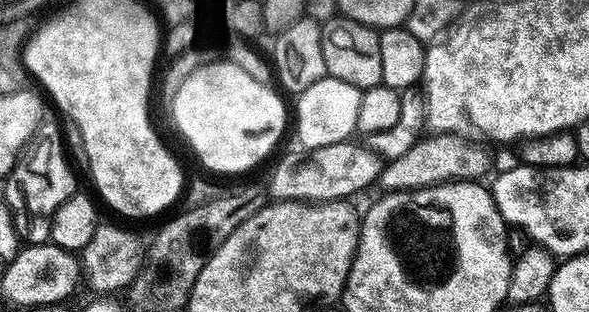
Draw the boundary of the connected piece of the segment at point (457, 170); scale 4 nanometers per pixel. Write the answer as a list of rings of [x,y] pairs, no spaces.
[[[450,131],[434,133],[420,138],[410,151],[404,155],[387,162],[383,166],[382,174],[379,177],[379,184],[384,185],[388,191],[397,191],[400,189],[426,188],[430,185],[441,185],[444,181],[453,180],[481,180],[492,167],[492,159],[489,153],[482,147],[470,143],[468,140],[456,135]]]

